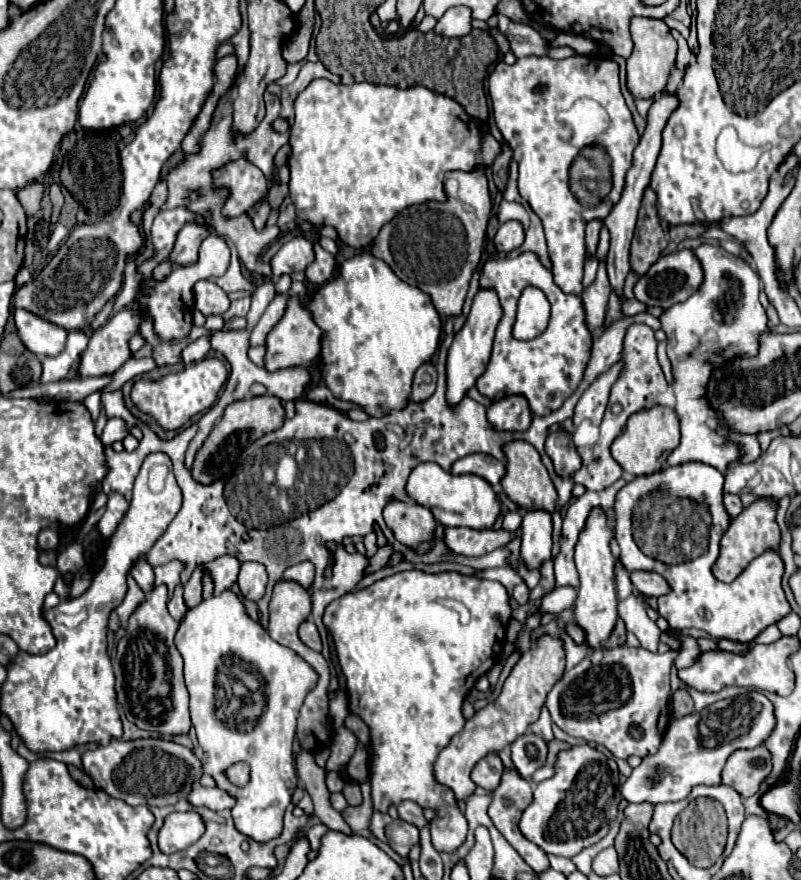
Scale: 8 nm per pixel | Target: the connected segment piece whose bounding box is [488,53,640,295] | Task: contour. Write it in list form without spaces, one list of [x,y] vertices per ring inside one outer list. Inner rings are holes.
[[[512,53],[504,55],[504,61],[488,77],[488,93],[492,99],[492,111],[496,125],[504,139],[508,141],[514,161],[520,167],[518,189],[520,195],[530,203],[534,213],[544,223],[544,233],[548,239],[548,249],[552,257],[554,283],[564,293],[582,295],[582,275],[586,261],[584,229],[592,219],[602,219],[610,213],[612,201],[608,197],[620,197],[624,187],[626,171],[632,163],[632,153],[638,145],[638,131],[634,127],[630,109],[622,97],[618,83],[618,65],[612,59],[598,59],[588,55],[572,55],[562,61],[550,57],[524,57],[518,59]],[[514,63],[514,65],[512,65]],[[542,85],[542,91],[536,87]],[[580,97],[590,97],[604,105],[612,119],[612,127],[602,135],[602,145],[612,161],[614,187],[610,195],[602,201],[602,207],[582,207],[574,195],[570,195],[570,163],[578,155],[578,147],[572,143],[570,127],[560,123],[556,117],[560,111],[570,109]]]

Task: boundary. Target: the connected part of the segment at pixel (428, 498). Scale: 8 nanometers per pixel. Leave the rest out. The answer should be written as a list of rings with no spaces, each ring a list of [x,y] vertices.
[[[420,463],[408,477],[406,493],[416,503],[428,507],[434,519],[446,527],[470,527],[470,529],[490,529],[500,515],[500,501],[482,477],[478,475],[452,475],[438,467],[438,463]]]

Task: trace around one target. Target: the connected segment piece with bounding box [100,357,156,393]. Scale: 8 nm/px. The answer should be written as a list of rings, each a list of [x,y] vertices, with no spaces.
[[[132,357],[132,359],[128,359],[128,361],[112,375],[110,383],[108,383],[106,387],[102,387],[100,393],[102,393],[102,391],[118,391],[126,381],[130,381],[130,379],[142,375],[142,373],[148,373],[148,371],[152,371],[154,367],[156,367],[156,363],[154,363],[152,357],[140,357],[140,359],[138,359],[138,357]]]

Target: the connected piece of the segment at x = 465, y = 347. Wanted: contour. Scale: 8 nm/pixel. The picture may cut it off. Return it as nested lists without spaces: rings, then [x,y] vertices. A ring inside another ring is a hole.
[[[480,289],[474,297],[472,311],[466,319],[466,325],[462,327],[462,331],[456,333],[456,337],[452,341],[452,347],[448,351],[448,365],[446,365],[448,391],[446,391],[446,399],[448,399],[450,407],[456,407],[468,395],[468,391],[476,385],[476,379],[482,375],[482,371],[486,371],[486,363],[490,361],[494,331],[498,327],[500,317],[502,317],[502,307],[498,303],[496,291]]]

